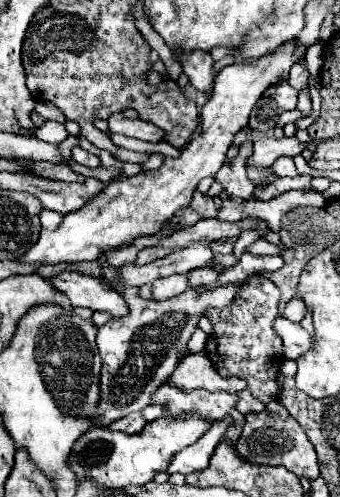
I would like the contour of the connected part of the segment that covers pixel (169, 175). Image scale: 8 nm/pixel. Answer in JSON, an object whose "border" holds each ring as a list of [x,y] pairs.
{"border":[[[290,39],[286,43],[282,43],[280,47],[276,47],[274,51],[268,51],[264,53],[256,63],[232,63],[228,67],[224,67],[216,81],[214,81],[214,89],[212,89],[212,95],[210,99],[206,101],[206,105],[202,107],[202,133],[198,137],[194,137],[180,153],[178,159],[172,159],[172,157],[166,157],[164,163],[156,169],[156,171],[150,171],[150,173],[138,173],[134,177],[118,177],[114,179],[112,183],[106,185],[106,189],[102,193],[98,193],[98,197],[90,199],[80,211],[76,213],[68,213],[64,215],[64,221],[60,223],[58,229],[54,231],[46,231],[42,229],[40,231],[40,239],[38,243],[24,255],[20,257],[18,261],[26,261],[26,263],[50,263],[50,265],[56,265],[56,263],[66,263],[66,261],[74,261],[74,263],[80,263],[80,261],[94,261],[98,259],[102,253],[110,251],[110,249],[116,249],[116,247],[124,247],[124,245],[132,245],[134,239],[142,237],[142,235],[154,235],[158,233],[174,215],[178,209],[182,207],[188,207],[190,201],[192,201],[192,195],[198,187],[198,183],[204,179],[204,177],[214,177],[220,167],[226,163],[226,151],[228,147],[232,145],[232,139],[238,131],[246,129],[248,125],[248,117],[250,117],[250,111],[252,107],[256,105],[256,101],[262,97],[262,93],[270,87],[270,85],[278,85],[282,81],[288,81],[288,75],[290,75],[290,69],[292,65],[300,63],[306,55],[306,47],[302,47],[298,43],[298,39]]]}

